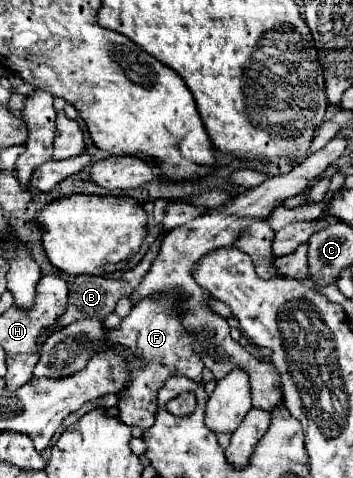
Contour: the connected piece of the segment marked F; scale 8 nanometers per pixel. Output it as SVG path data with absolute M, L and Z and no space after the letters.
M170 294L146 298L140 306L134 306L120 326L108 332L108 346L128 346L128 350L136 350L136 354L144 358L144 366L136 366L136 370L132 370L132 382L118 392L118 418L126 426L140 426L142 430L148 430L154 424L158 410L156 392L170 374L182 374L194 382L202 382L204 362L198 354L194 354L192 336L184 332L180 324L180 310Z

